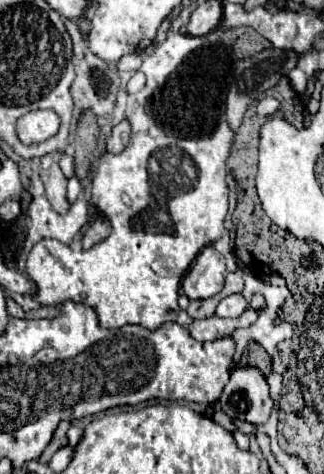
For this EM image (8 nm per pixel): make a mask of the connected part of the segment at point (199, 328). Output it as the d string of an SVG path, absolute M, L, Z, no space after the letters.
M247 309L241 317L237 319L221 319L221 317L211 317L203 321L193 321L187 325L187 331L197 339L197 341L215 341L221 337L231 337L231 333L239 327L249 327L255 323L257 313L253 309Z

